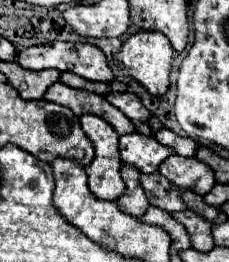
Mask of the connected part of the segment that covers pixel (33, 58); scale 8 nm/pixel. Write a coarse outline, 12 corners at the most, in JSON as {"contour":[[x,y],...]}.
{"contour":[[46,43],[22,49],[30,71],[72,71],[114,81],[104,53],[90,43]]}

